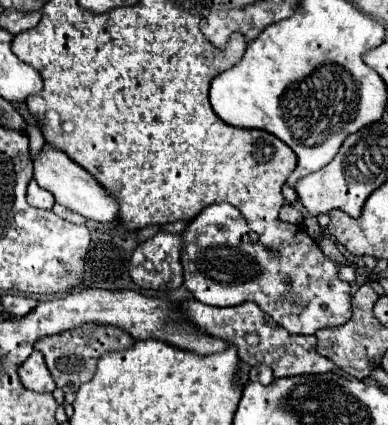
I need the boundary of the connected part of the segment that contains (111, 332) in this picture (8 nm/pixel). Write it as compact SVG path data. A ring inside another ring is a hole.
M82 324L74 330L66 330L66 332L54 334L54 336L44 336L34 344L34 348L38 352L42 352L56 386L62 388L64 392L76 392L82 382L88 382L92 378L92 372L96 368L96 360L102 356L102 352L124 350L132 344L134 344L134 338L118 326L104 328L98 324Z

